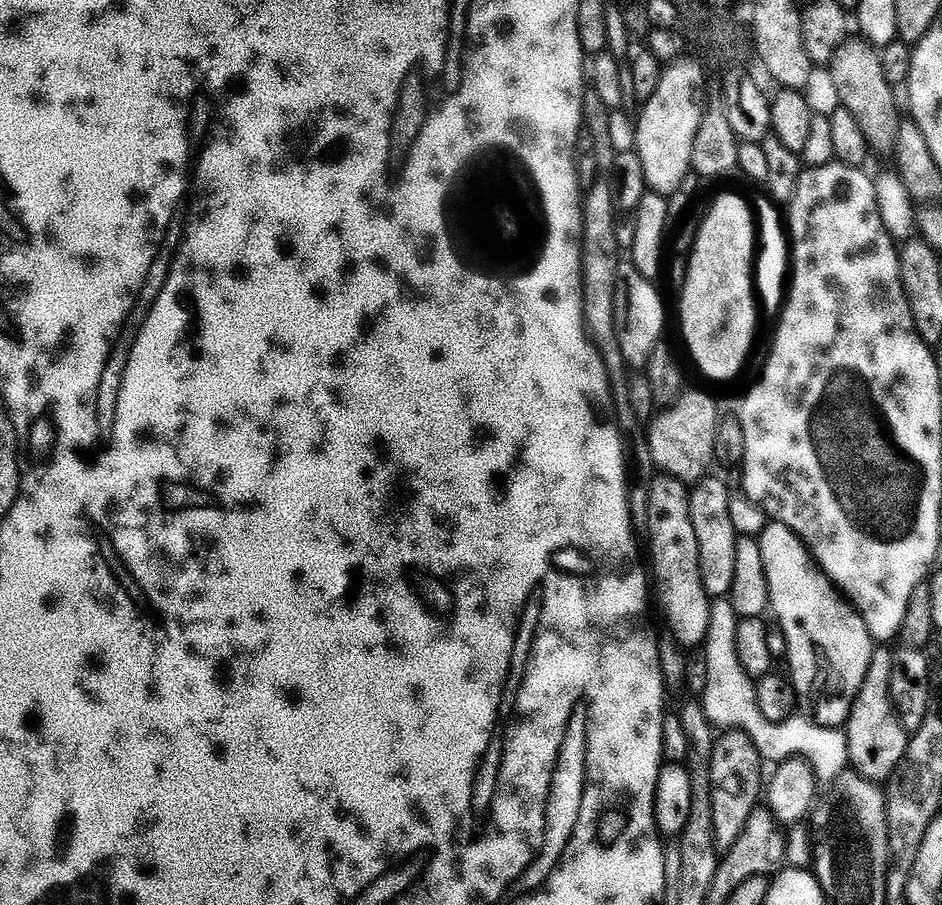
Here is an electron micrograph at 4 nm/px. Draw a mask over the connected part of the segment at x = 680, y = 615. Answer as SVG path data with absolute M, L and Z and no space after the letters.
M657 475L652 485L647 485L648 493L648 527L650 544L652 546L652 568L654 575L654 590L660 594L660 602L664 606L664 614L668 618L667 629L678 644L703 645L708 638L710 618L712 617L713 601L704 589L702 574L700 573L700 559L698 558L698 538L694 535L694 522L690 522L690 488L685 481L673 476Z

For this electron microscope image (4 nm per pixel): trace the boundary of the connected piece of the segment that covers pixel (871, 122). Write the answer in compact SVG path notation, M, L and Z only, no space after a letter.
M849 38L834 54L830 70L833 70L832 84L840 99L837 101L854 114L854 122L858 122L858 130L862 130L862 138L868 147L877 157L888 156L891 152L893 155L900 143L902 115L896 109L896 96L892 93L895 92L894 86L882 70L879 51L863 38Z

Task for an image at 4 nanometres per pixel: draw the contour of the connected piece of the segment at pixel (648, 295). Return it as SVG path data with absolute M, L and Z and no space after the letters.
M632 262L625 263L616 275L616 333L618 346L622 346L622 358L632 370L647 369L657 355L656 347L664 336L664 300L651 279L643 276Z

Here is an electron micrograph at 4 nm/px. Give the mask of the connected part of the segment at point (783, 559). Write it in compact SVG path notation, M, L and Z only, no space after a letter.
M765 523L758 539L770 586L768 603L771 611L776 611L788 643L787 671L793 693L808 700L815 696L855 697L864 684L874 651L866 622L824 575L812 559L808 545L785 524Z

